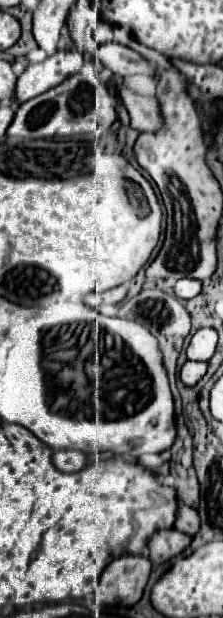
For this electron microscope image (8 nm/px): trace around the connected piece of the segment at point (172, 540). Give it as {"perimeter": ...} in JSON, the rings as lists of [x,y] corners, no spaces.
{"perimeter":[[[161,530],[149,542],[149,560],[153,564],[163,564],[181,554],[189,544],[191,538],[187,534],[181,534],[177,530]]]}

